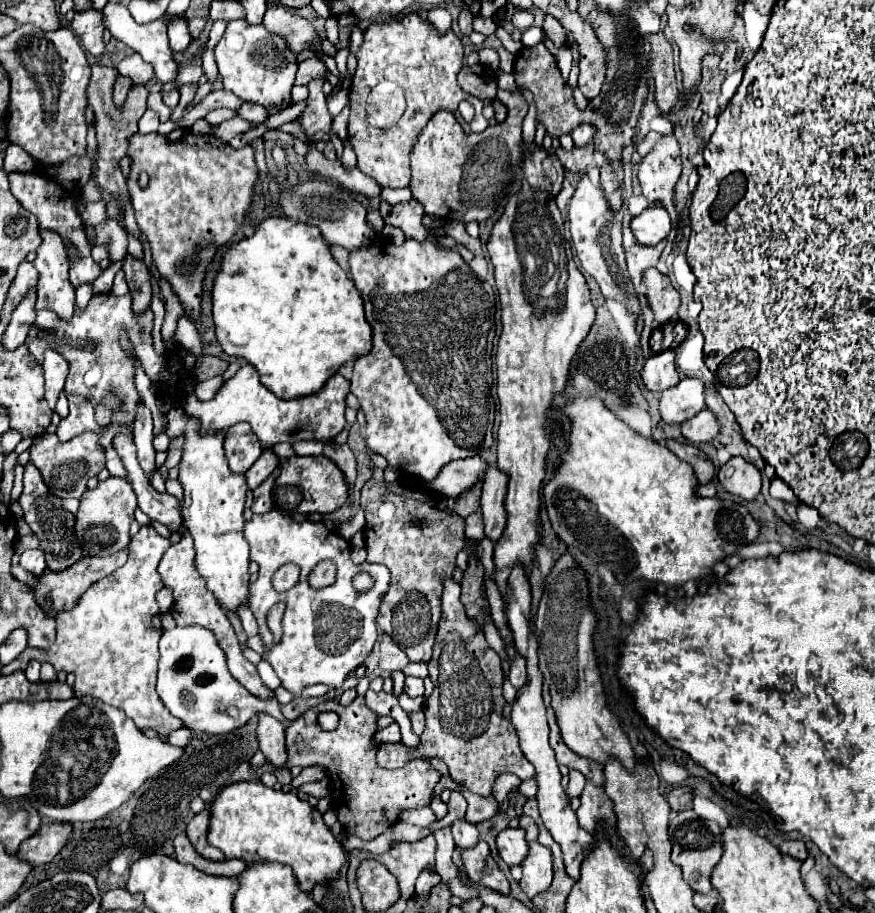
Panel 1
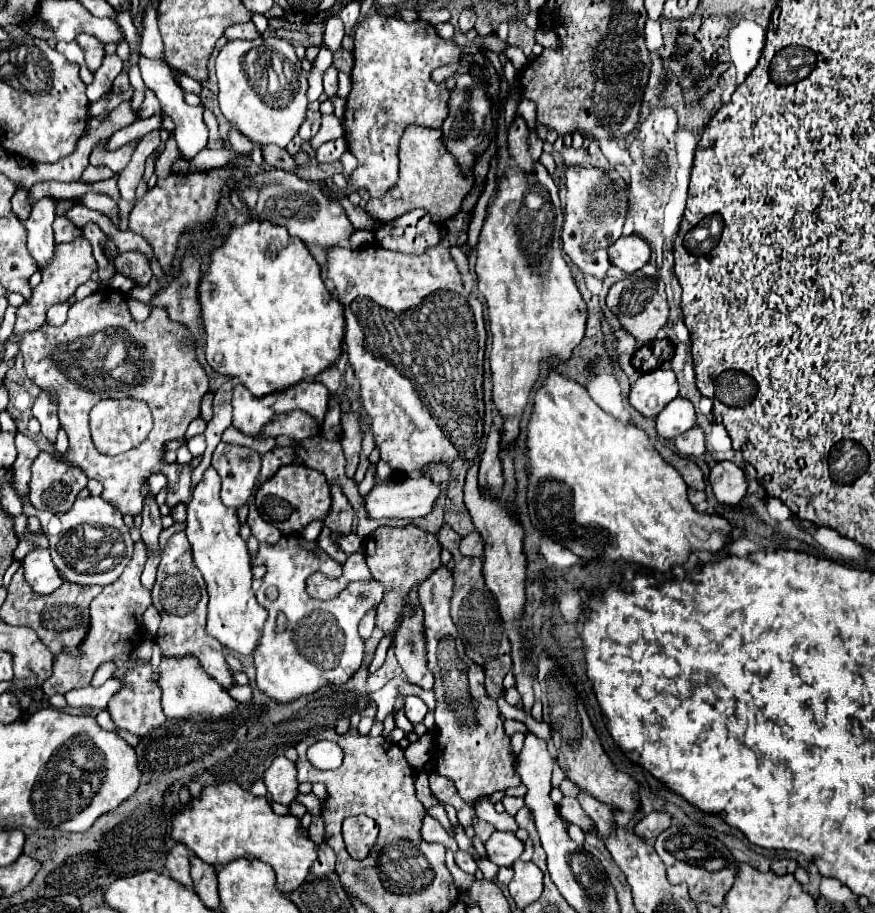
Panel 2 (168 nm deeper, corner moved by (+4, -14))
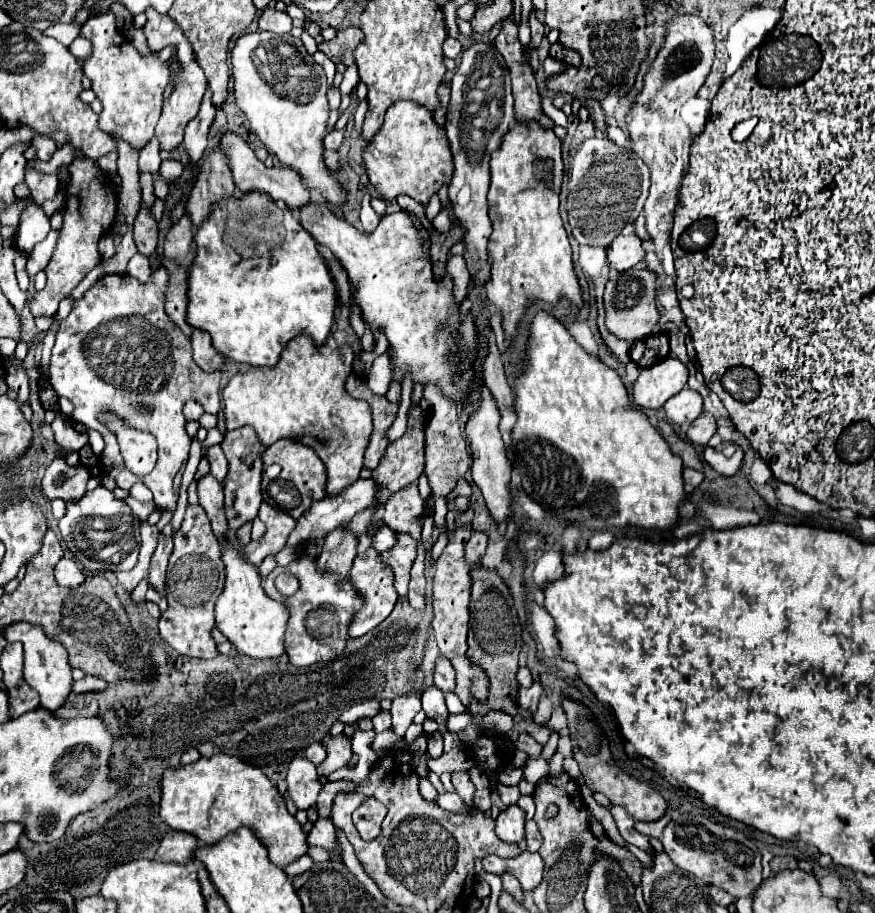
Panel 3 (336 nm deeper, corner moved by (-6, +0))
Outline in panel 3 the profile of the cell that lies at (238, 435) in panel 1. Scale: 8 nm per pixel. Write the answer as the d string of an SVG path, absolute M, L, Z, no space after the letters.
M239 427L225 433L225 439L221 443L221 449L229 461L229 473L225 479L225 515L231 531L237 531L243 523L253 521L257 517L257 509L263 501L261 497L261 477L263 477L263 465L261 465L261 453L265 451L263 443L259 441L255 429L251 427Z

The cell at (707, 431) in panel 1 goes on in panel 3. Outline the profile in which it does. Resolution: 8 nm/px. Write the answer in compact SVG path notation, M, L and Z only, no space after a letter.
M699 415L691 427L687 429L687 437L697 445L707 445L707 441L715 435L717 421L713 415Z

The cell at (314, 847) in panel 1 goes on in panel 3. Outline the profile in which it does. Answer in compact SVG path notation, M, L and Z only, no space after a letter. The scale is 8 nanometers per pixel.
M215 755L175 771L167 769L161 785L161 819L175 831L195 835L201 843L213 845L231 831L249 827L269 849L271 861L281 869L297 861L297 857L305 855L311 847L307 843L307 831L303 831L301 823L287 811L277 787L261 773L259 767L253 767L237 757Z

